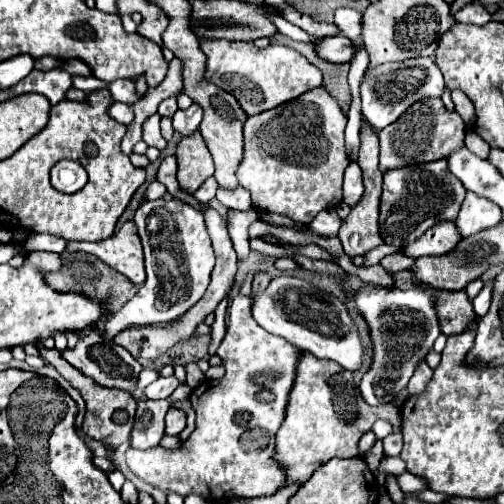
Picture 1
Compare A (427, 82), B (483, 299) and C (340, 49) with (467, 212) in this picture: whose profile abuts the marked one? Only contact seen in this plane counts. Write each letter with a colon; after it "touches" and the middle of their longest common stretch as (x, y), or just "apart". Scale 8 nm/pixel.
A: apart
B: apart
C: apart

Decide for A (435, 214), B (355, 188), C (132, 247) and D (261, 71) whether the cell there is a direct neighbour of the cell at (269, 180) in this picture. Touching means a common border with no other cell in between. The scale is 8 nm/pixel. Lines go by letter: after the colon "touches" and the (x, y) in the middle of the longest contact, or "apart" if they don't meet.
A: apart
B: touches (343, 180)
C: apart
D: touches (285, 102)

